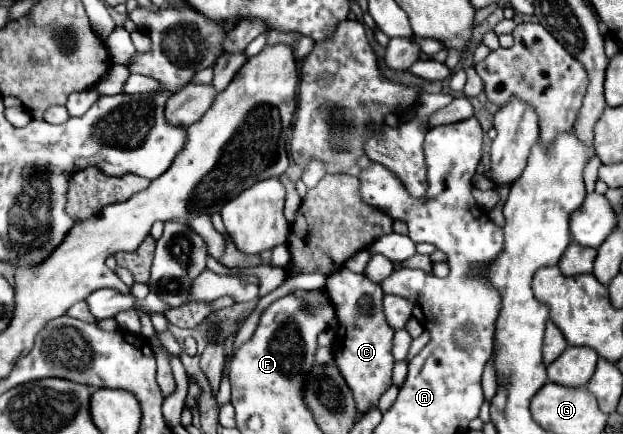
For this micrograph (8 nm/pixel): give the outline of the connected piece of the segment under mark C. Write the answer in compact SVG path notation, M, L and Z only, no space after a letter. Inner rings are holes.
M341 268L335 276L331 276L325 284L325 290L331 296L331 302L335 304L339 320L337 338L333 342L333 358L341 376L353 392L357 412L365 414L379 404L383 392L387 392L387 388L391 386L391 370L395 364L391 356L391 342L395 330L385 322L383 316L383 290L381 286L369 282L363 274L353 274L347 268ZM365 296L371 298L371 310L367 312L361 310L361 298Z

